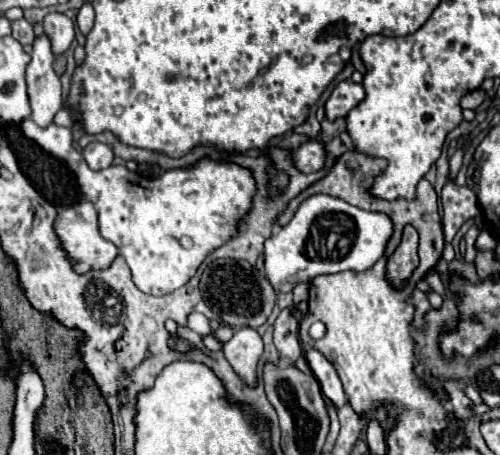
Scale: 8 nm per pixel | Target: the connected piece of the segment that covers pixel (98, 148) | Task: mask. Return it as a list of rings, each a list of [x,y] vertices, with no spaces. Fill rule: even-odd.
[[[90,142],[84,150],[84,160],[88,162],[88,166],[92,170],[102,170],[102,168],[108,168],[114,160],[114,152],[108,144],[102,144],[102,142]]]

